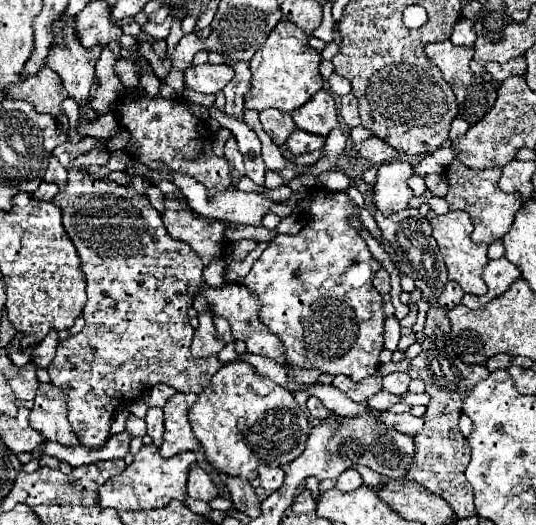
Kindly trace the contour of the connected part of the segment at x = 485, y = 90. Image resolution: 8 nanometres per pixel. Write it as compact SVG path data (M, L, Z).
M447 40L447 42L429 44L425 48L425 54L437 64L437 68L443 72L443 78L451 84L451 88L457 96L457 102L459 102L459 118L467 120L469 124L479 122L491 110L491 106L495 104L497 90L495 90L493 82L487 82L483 76L477 76L477 74L471 72L469 62L473 58L473 48L461 48L461 46L451 44L451 40Z

